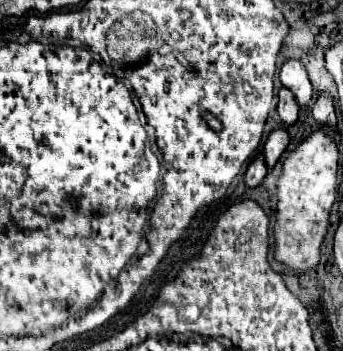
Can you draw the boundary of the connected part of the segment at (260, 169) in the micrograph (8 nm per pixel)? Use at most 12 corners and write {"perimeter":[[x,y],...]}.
{"perimeter":[[258,154],[246,174],[246,188],[256,188],[266,176],[266,164]]}

